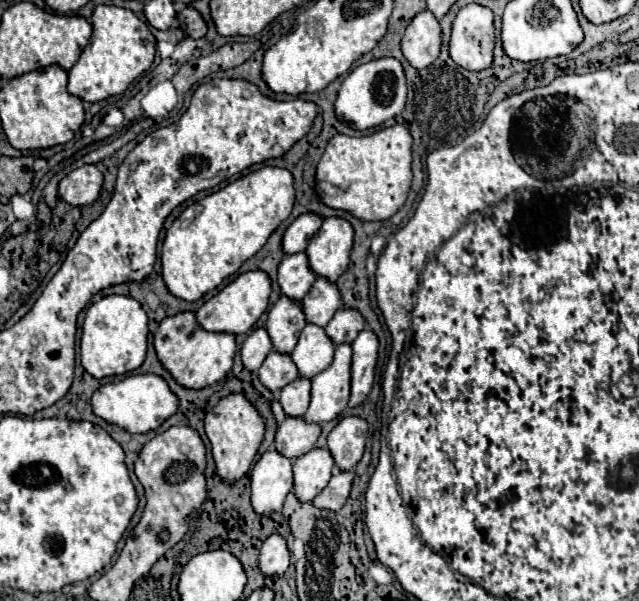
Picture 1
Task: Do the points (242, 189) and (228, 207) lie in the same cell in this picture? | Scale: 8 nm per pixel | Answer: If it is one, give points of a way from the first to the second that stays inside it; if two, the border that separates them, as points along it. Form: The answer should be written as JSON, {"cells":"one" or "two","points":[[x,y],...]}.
{"cells":"one","points":[[233,208]]}

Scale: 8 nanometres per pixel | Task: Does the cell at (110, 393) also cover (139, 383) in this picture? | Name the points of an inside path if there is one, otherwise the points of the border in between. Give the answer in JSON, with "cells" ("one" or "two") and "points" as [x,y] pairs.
{"cells":"one","points":[[126,387]]}

